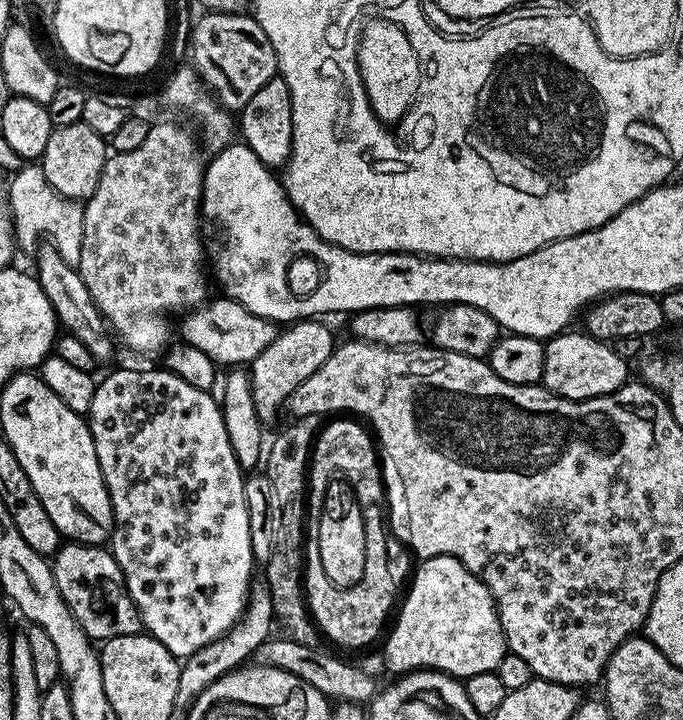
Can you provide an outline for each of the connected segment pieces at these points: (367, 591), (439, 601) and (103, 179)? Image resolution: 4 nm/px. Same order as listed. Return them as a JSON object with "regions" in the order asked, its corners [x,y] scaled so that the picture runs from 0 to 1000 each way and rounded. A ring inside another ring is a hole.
{"regions":[[[[551,703],[531,707],[536,792],[527,807],[511,817],[496,817],[477,803],[477,797],[469,789],[461,743],[447,743],[442,750],[442,810],[452,851],[464,874],[479,888],[482,883],[489,893],[499,894],[504,900],[527,900],[531,894],[542,893],[555,881],[568,849],[570,856],[575,849],[574,832],[580,828],[580,811],[574,807],[574,783],[568,779],[568,739],[562,735],[562,717],[556,708]]],[[[630,772],[613,779],[592,840],[578,851],[580,868],[562,894],[562,917],[580,932],[653,933],[684,942],[723,933],[741,910],[738,876],[717,819],[663,772]]],[[[252,167],[224,171],[202,208],[160,215],[138,269],[122,285],[123,313],[114,376],[157,454],[167,463],[168,471],[193,489],[239,490],[249,478],[240,433],[280,431],[297,424],[306,410],[299,396],[302,357],[296,311],[290,304],[296,294],[302,228],[297,221],[293,224],[296,206],[288,190],[283,185],[281,189]]]]}

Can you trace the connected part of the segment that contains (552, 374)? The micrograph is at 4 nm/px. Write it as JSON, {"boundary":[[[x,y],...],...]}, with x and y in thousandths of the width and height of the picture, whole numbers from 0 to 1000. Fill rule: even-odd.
{"boundary":[[[827,458],[796,478],[795,538],[826,556],[862,556],[890,550],[921,532],[921,501],[905,497],[890,475],[873,472],[855,458],[837,460]]]}

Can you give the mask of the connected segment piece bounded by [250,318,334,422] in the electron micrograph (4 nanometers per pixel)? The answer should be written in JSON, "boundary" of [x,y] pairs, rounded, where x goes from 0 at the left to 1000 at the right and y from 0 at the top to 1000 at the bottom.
{"boundary":[[[467,443],[436,444],[417,456],[422,457],[417,461],[414,457],[366,507],[369,553],[375,574],[387,586],[403,581],[404,571],[420,563],[425,547],[430,547],[430,542],[436,542],[436,536],[442,536],[442,531],[448,531],[448,525],[477,503],[477,497],[483,497],[489,482],[485,458]]]}

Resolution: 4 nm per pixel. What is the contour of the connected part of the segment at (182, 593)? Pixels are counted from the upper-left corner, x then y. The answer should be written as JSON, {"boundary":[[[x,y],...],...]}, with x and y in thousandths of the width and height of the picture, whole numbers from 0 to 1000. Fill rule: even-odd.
{"boundary":[[[176,511],[171,517],[161,518],[152,529],[148,526],[142,532],[132,569],[126,575],[143,647],[149,653],[152,674],[164,699],[161,765],[179,792],[184,819],[205,850],[209,876],[237,892],[237,897],[243,897],[243,903],[249,903],[249,908],[259,914],[283,911],[290,903],[296,903],[296,897],[313,892],[338,875],[357,850],[357,842],[363,836],[363,818],[369,815],[372,804],[363,694],[357,689],[360,661],[351,643],[343,636],[343,625],[337,625],[337,608],[331,608],[331,586],[322,574],[318,551],[309,550],[310,547],[297,539],[278,536],[278,531],[245,514],[204,517],[199,511]]]}

